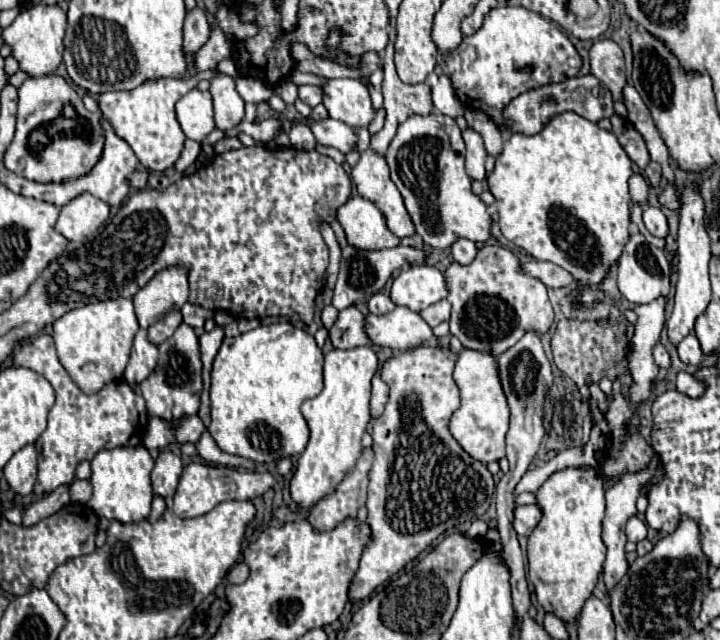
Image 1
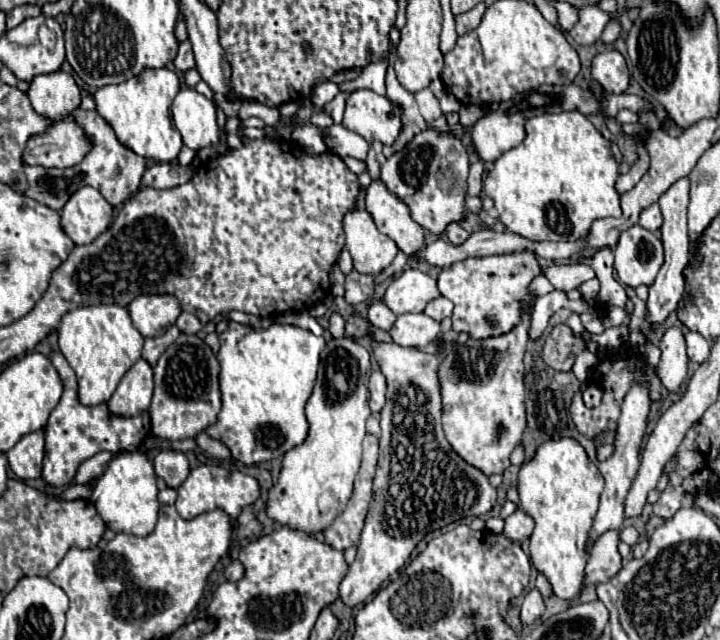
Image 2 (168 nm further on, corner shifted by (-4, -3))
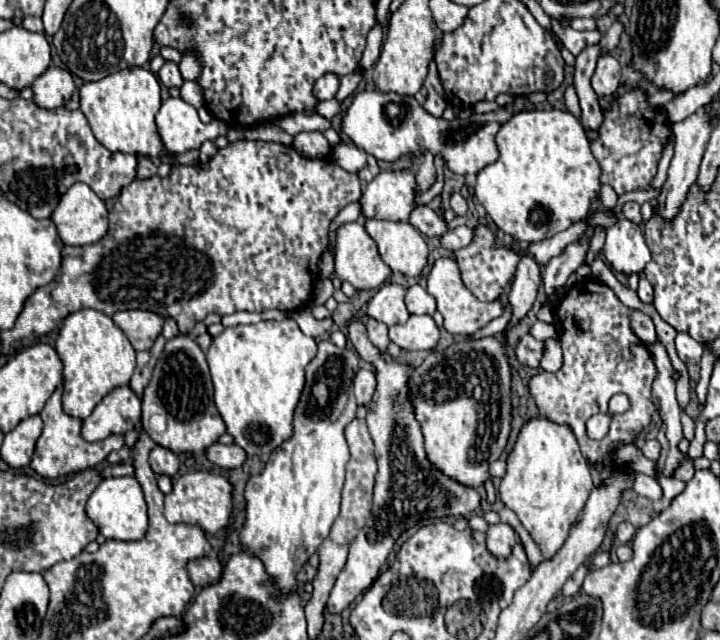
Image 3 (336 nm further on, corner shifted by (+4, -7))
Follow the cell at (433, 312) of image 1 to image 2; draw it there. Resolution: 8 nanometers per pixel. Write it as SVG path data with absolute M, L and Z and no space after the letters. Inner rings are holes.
M438 297L426 305L424 313L436 321L442 321L444 317L452 317L452 309L454 309L454 305L446 297Z

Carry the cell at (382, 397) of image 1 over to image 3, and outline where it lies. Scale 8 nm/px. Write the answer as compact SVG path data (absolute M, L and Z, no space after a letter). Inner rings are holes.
M360 369L354 377L354 397L358 405L370 405L376 389L376 377L370 369Z

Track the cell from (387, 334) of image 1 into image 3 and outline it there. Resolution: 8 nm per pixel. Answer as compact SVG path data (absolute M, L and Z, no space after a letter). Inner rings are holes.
M412 315L404 325L390 327L390 341L402 349L434 349L440 339L440 329L430 315Z

